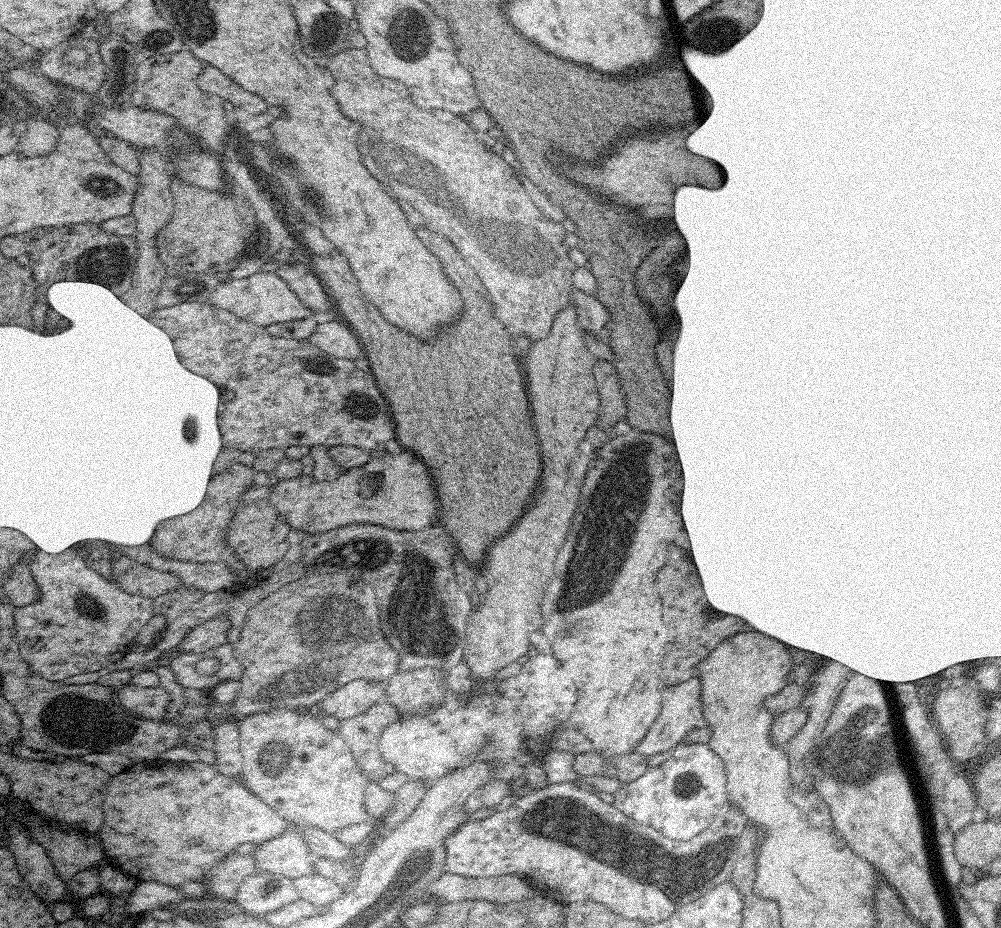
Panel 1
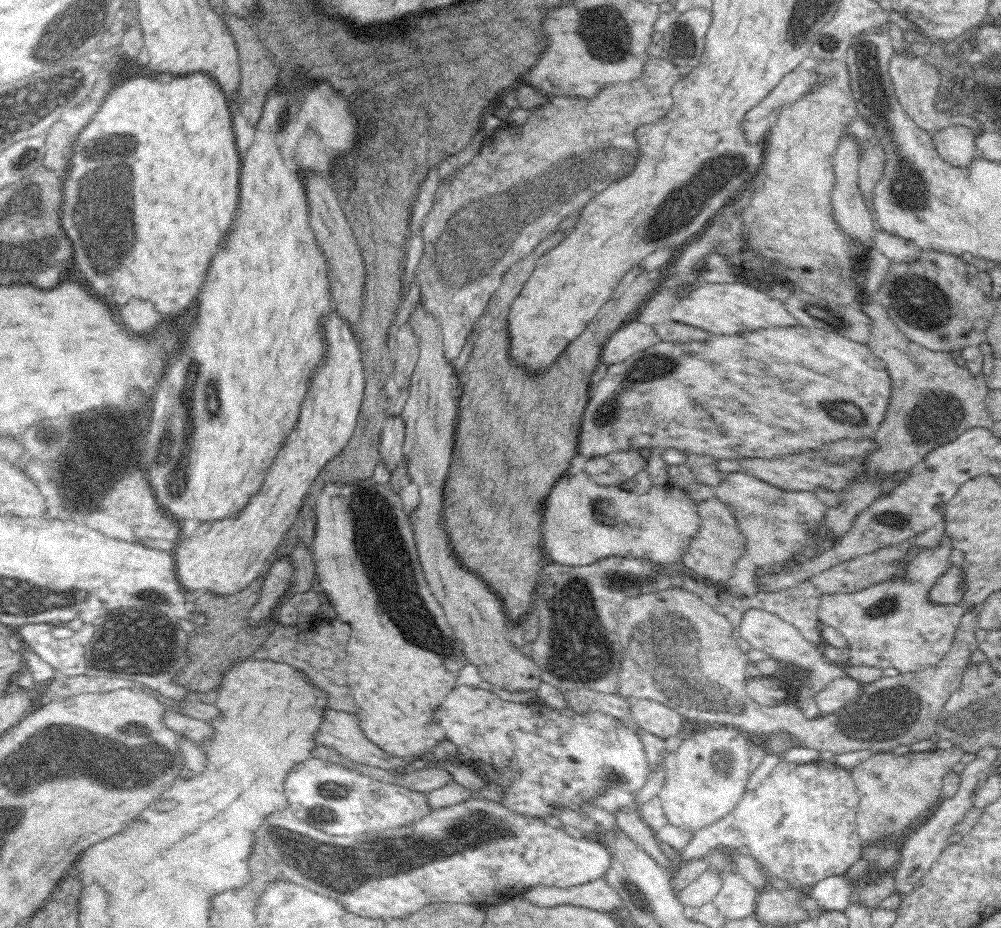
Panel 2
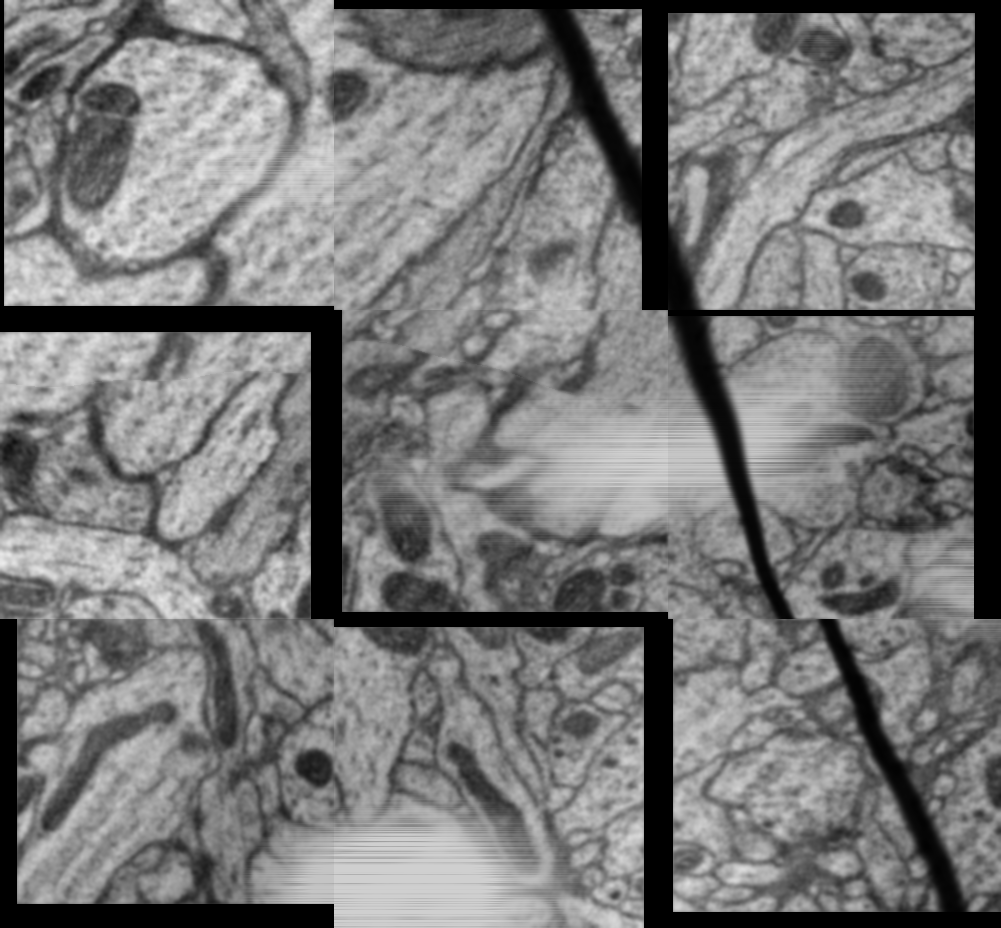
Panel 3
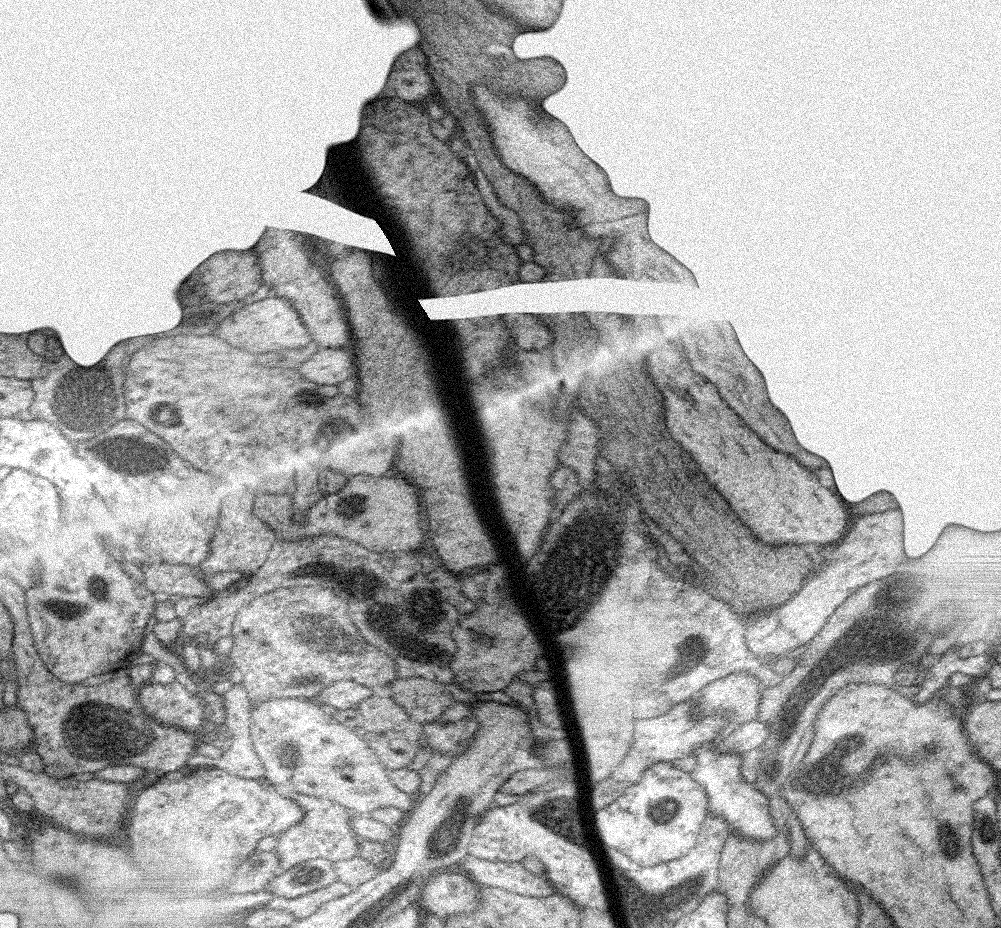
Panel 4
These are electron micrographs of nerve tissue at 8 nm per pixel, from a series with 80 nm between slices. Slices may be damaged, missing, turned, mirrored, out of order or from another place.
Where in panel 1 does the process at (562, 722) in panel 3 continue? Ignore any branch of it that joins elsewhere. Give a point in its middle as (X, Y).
(363, 732)

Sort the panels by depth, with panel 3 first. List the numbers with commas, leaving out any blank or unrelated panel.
3, 4, 1, 2

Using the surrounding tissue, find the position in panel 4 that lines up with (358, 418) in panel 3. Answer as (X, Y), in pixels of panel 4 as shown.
(630, 458)

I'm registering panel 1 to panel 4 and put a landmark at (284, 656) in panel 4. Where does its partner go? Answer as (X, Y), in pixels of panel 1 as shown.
(293, 654)

